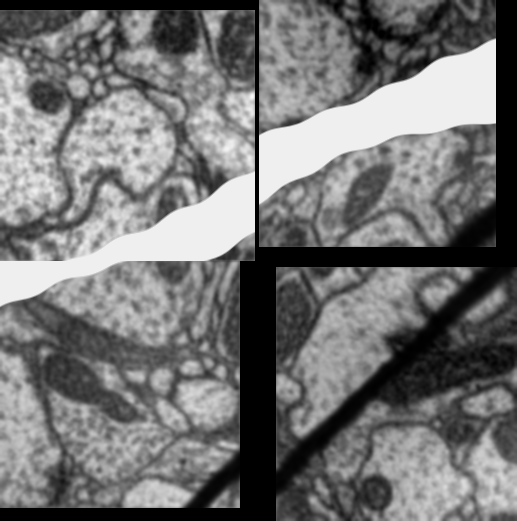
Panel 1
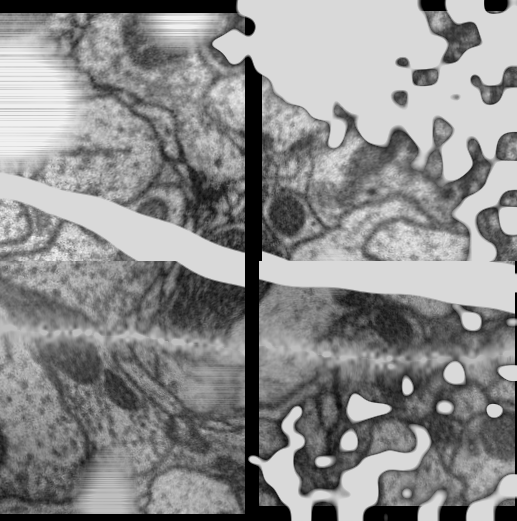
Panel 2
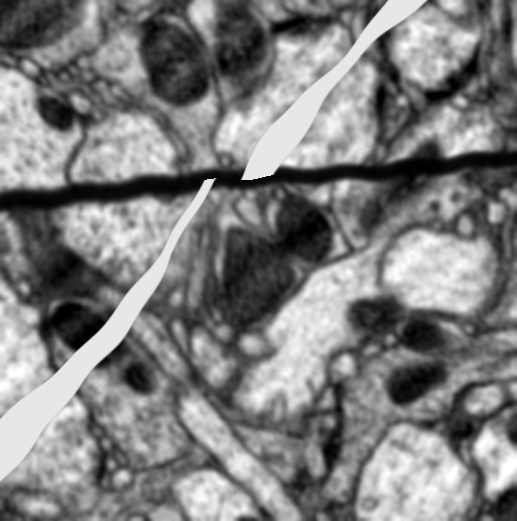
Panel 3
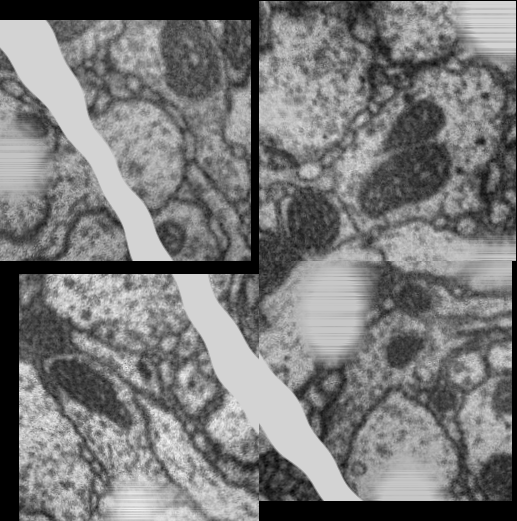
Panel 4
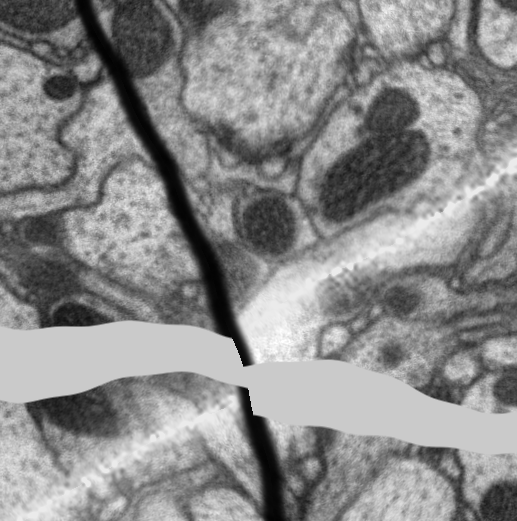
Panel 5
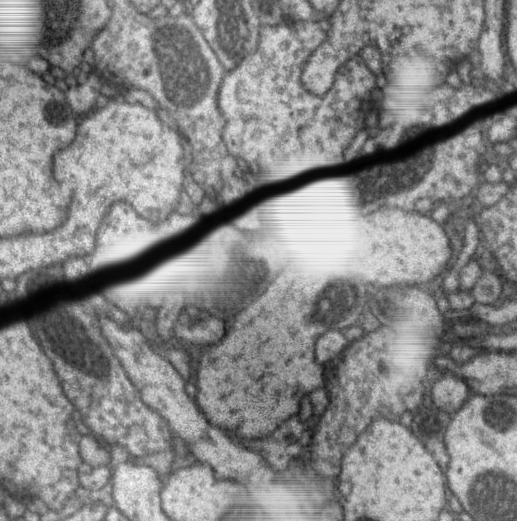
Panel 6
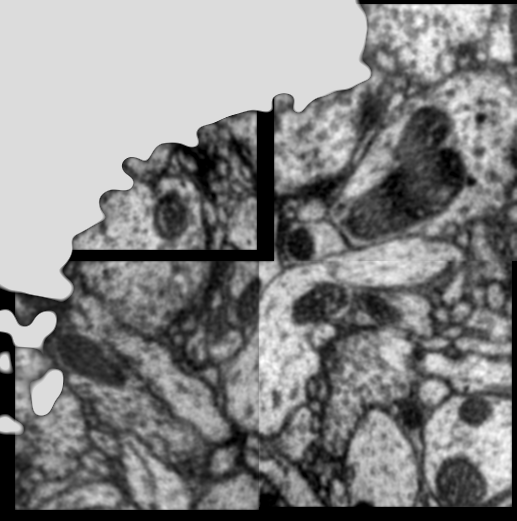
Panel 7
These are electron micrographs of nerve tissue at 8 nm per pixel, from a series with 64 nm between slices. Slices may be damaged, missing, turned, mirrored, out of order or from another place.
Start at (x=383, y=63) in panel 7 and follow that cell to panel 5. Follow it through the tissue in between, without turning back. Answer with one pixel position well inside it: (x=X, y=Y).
(x=350, y=6)

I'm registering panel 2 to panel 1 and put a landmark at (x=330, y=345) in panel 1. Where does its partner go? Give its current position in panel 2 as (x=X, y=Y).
(x=289, y=302)

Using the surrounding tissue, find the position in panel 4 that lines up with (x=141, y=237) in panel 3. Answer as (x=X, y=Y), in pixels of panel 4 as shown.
(x=139, y=298)

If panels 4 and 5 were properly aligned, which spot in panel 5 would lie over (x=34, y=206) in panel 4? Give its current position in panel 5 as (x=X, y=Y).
(x=60, y=166)

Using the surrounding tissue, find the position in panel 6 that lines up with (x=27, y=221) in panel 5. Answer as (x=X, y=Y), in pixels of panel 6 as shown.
(x=28, y=276)

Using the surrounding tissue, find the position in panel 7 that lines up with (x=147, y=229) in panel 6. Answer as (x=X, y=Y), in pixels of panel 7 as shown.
(x=141, y=191)

